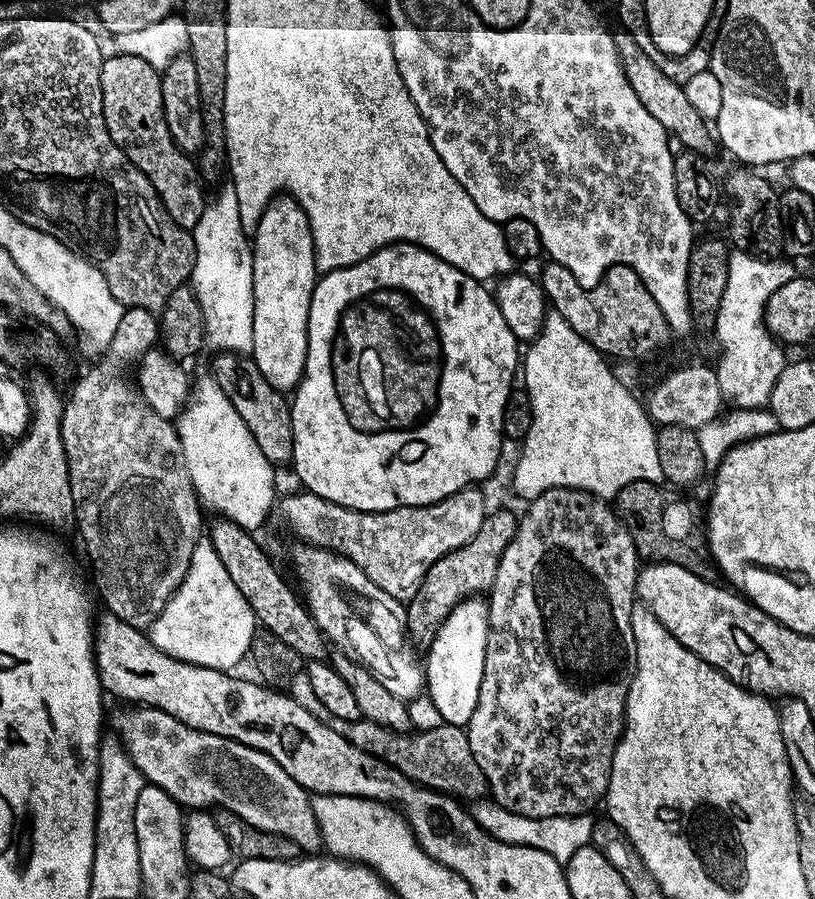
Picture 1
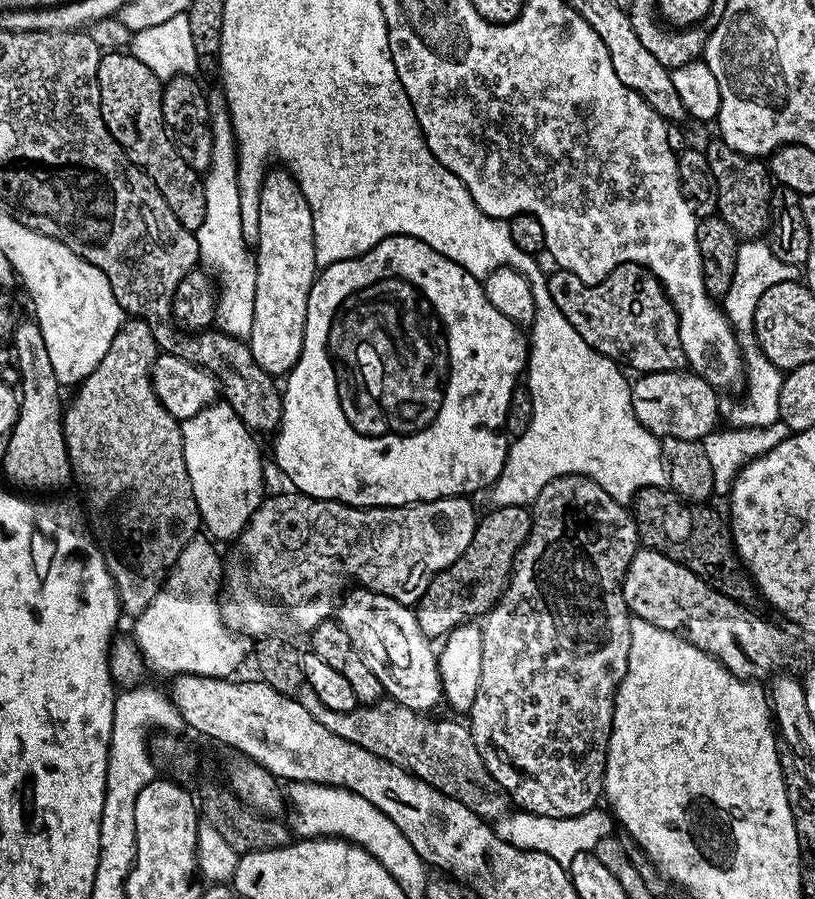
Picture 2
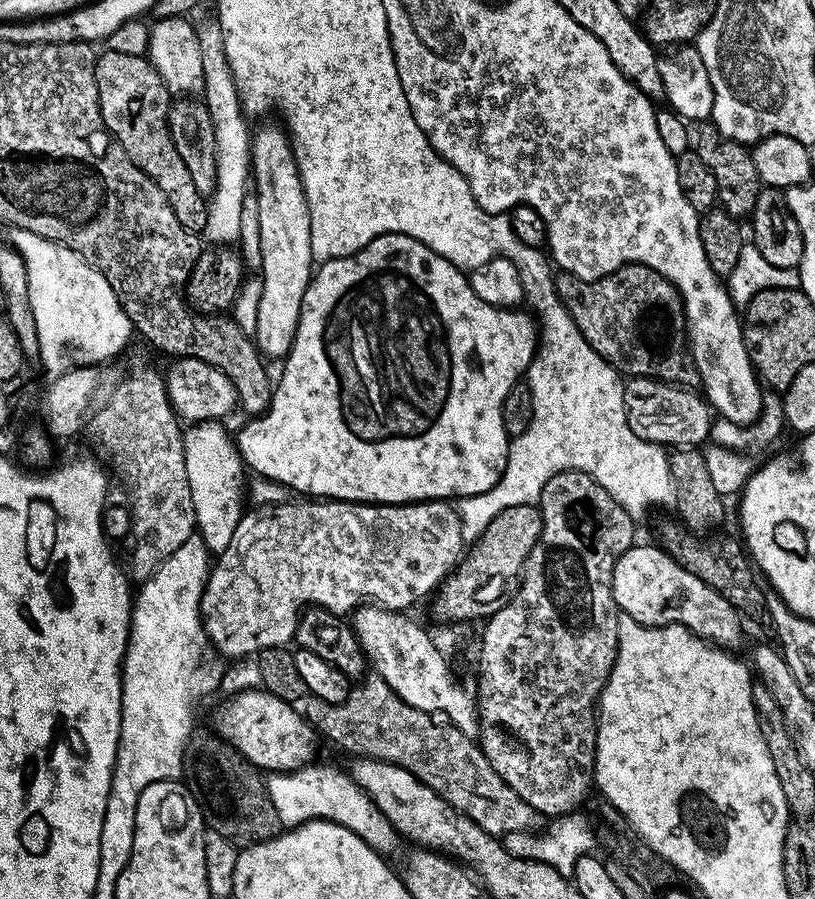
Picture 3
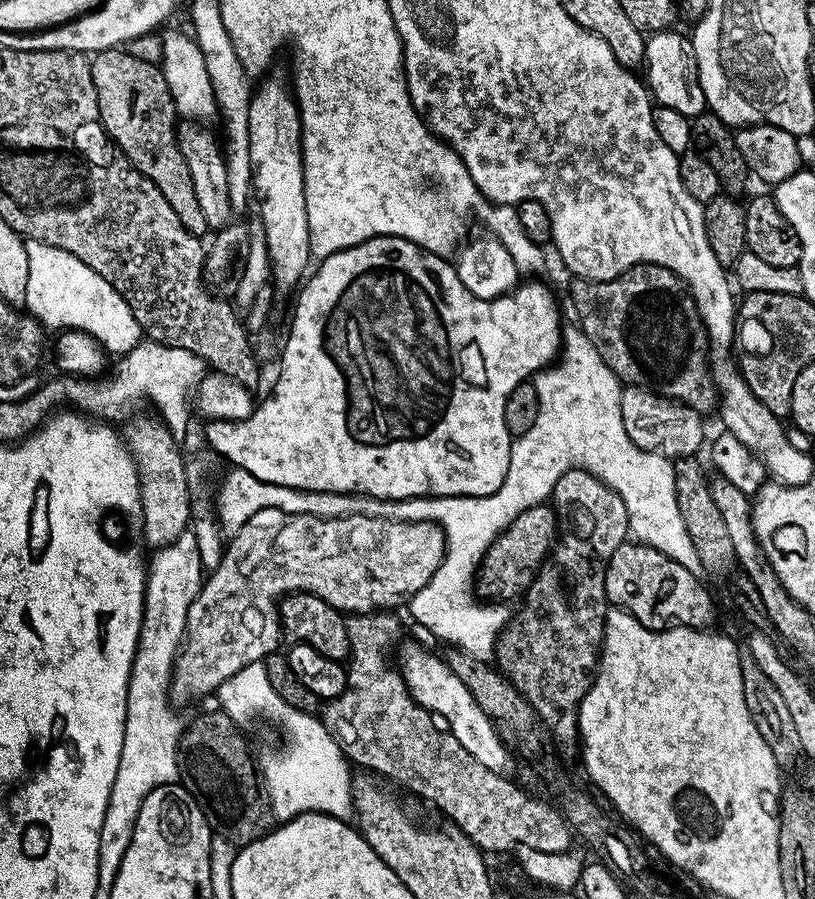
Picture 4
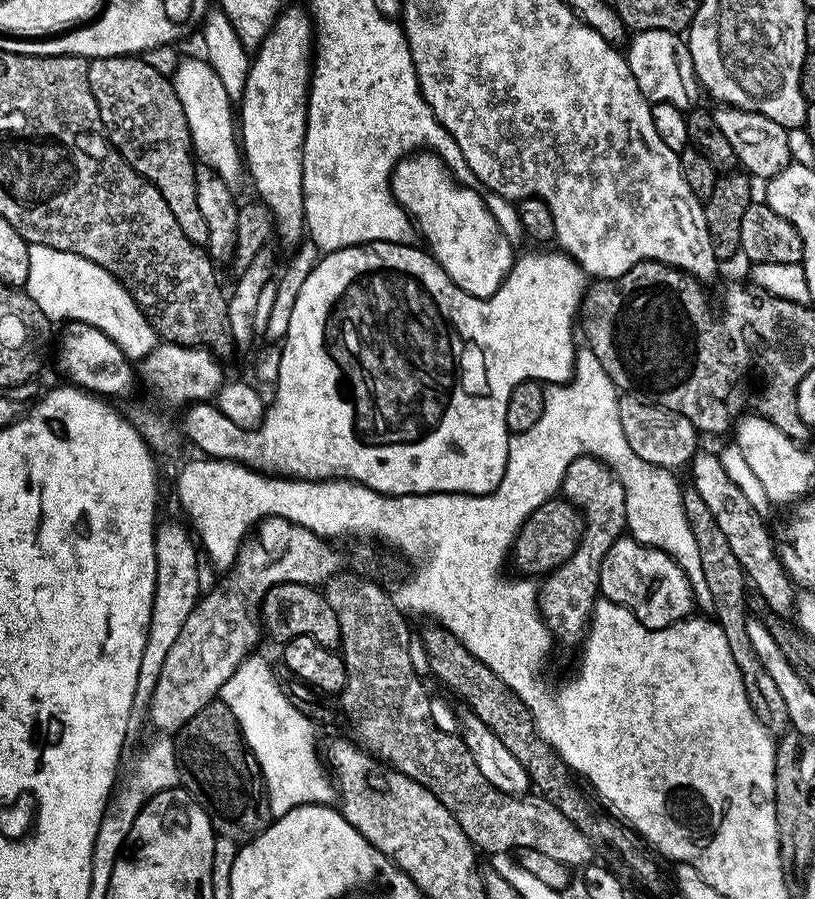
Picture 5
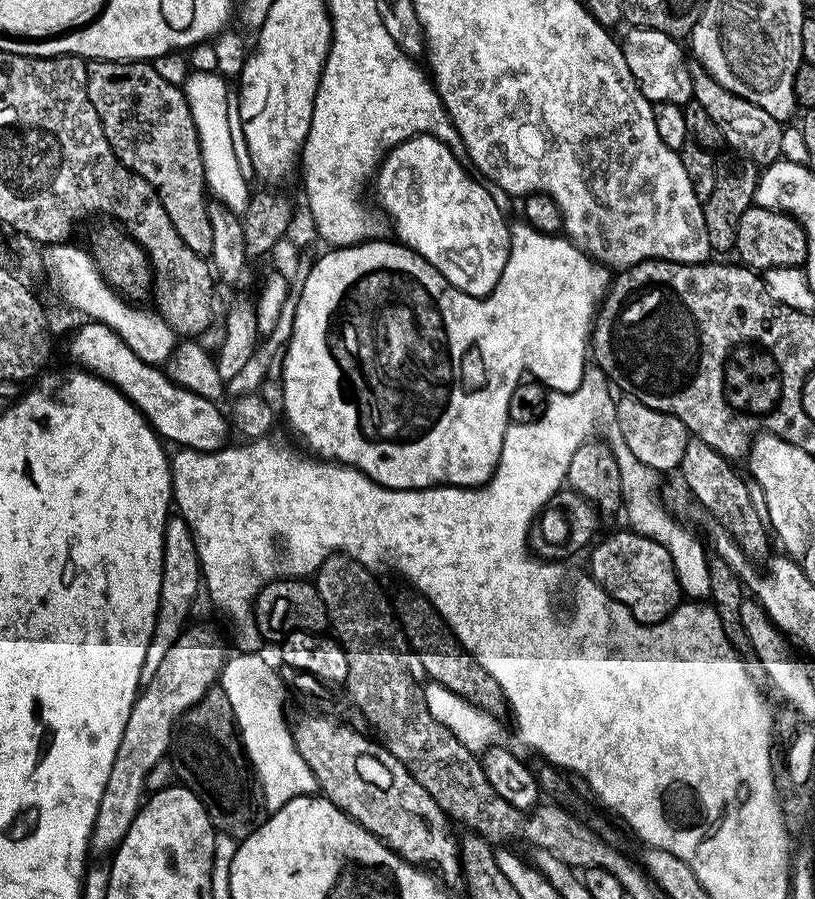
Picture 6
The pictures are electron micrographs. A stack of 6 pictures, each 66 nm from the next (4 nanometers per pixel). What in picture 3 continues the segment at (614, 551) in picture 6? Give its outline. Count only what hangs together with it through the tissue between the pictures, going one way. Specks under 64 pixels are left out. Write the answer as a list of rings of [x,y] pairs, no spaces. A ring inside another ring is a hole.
[[[637,543],[616,559],[612,589],[614,602],[623,615],[648,628],[665,628],[667,624],[681,624],[696,636],[701,636],[725,650],[736,650],[744,636],[742,617],[722,594],[718,594],[702,578],[690,574],[663,547],[651,548]]]

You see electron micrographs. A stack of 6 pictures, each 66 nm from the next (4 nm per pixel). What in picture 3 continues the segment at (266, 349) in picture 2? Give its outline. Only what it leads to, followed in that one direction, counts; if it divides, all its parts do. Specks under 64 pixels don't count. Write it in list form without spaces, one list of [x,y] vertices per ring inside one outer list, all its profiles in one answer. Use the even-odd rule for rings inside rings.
[[[257,127],[255,129],[252,138],[252,167],[250,169],[250,176],[254,181],[254,200],[256,196],[256,224],[260,227],[260,272],[258,272],[258,278],[262,282],[262,298],[258,298],[258,326],[254,333],[254,339],[256,347],[260,349],[265,357],[277,356],[277,358],[283,358],[292,349],[294,334],[298,330],[304,295],[308,289],[308,283],[311,282],[314,275],[314,261],[312,259],[312,205],[304,193],[304,187],[300,181],[300,171],[296,165],[296,156],[292,152],[292,142],[283,127],[260,129]]]

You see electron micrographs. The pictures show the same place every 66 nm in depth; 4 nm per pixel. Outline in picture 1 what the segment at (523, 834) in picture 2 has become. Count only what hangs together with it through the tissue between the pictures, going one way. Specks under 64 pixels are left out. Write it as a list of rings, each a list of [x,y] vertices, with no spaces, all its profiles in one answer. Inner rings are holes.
[[[484,798],[473,803],[470,808],[472,817],[482,826],[484,832],[489,832],[498,842],[506,842],[514,846],[530,846],[550,854],[560,864],[567,865],[569,858],[578,854],[578,850],[589,847],[592,843],[591,832],[594,823],[591,815],[583,816],[555,816],[554,818],[526,818],[522,814],[514,814]]]

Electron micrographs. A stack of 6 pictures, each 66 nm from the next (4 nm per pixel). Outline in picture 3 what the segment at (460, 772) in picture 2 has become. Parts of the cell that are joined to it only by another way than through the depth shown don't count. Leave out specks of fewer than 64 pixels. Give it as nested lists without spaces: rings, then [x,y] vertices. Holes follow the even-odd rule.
[[[368,674],[363,677],[353,687],[351,694],[346,698],[346,702],[331,704],[322,702],[322,698],[317,696],[308,696],[303,701],[302,712],[309,724],[317,733],[320,732],[332,744],[337,744],[344,752],[349,752],[349,757],[363,758],[365,760],[381,760],[384,763],[393,764],[401,767],[402,770],[408,770],[430,788],[439,794],[450,807],[456,812],[460,812],[481,827],[486,834],[497,838],[503,838],[508,834],[515,832],[527,832],[535,829],[538,821],[538,814],[490,766],[490,762],[484,756],[479,743],[475,739],[462,734],[457,728],[445,726],[443,723],[435,724],[433,717],[429,713],[418,710],[402,698],[380,676]]]

